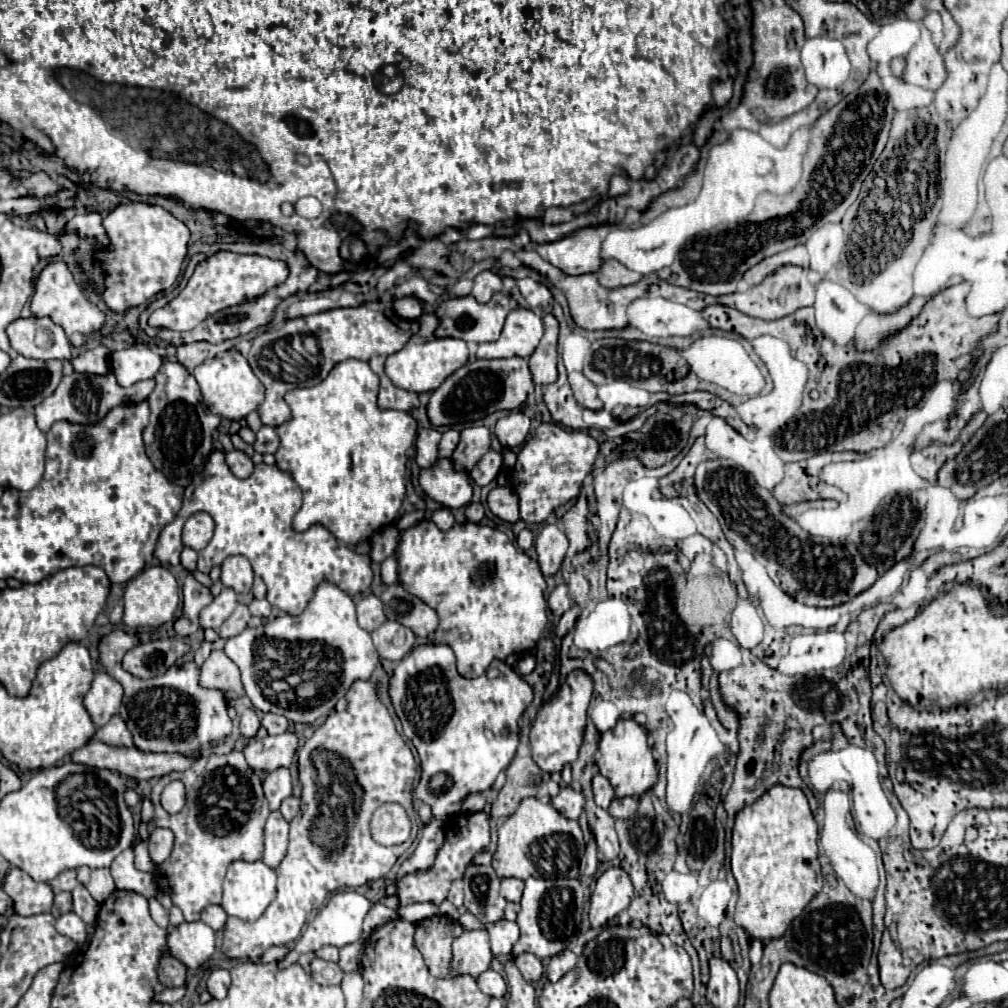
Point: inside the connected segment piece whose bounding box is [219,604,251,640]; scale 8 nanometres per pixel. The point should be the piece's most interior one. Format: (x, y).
(237, 622)

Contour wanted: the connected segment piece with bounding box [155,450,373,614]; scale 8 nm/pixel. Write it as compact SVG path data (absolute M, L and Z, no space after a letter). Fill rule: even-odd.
M219 450L211 452L205 468L205 476L201 484L193 490L191 500L184 500L177 518L167 524L159 534L155 558L161 564L179 564L179 554L183 550L183 524L191 514L203 510L209 512L215 520L215 534L207 548L199 552L197 570L209 574L209 570L213 566L219 566L227 556L241 554L251 562L253 572L263 578L267 586L267 600L287 614L301 614L307 602L313 598L315 586L321 580L337 584L351 596L361 594L371 586L373 572L369 566L369 556L353 552L323 526L311 526L305 532L295 532L291 528L291 520L301 508L303 494L287 472L281 472L277 466L267 466L265 462L261 462L255 466L253 476L237 478L231 474L229 466L225 464L225 454Z

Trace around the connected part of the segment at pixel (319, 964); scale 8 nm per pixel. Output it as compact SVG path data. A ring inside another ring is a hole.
M313 958L313 962L311 962L311 976L319 984L341 984L343 972L339 970L339 966L335 962L325 962L325 960Z

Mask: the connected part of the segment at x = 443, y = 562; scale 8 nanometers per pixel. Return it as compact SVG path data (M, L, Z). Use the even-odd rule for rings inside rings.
M423 520L401 532L395 558L399 562L399 584L437 612L439 628L429 638L433 644L451 646L461 676L477 678L495 658L505 660L511 652L531 650L543 636L547 626L545 578L539 564L517 550L503 532L471 522L455 524L451 530L441 532L431 520Z

